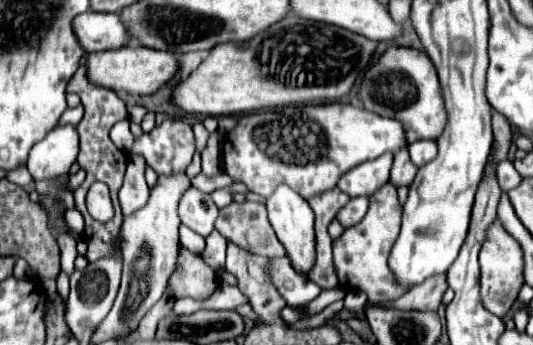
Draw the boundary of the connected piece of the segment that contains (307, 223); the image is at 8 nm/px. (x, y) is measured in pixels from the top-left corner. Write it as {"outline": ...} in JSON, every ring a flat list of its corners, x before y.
{"outline":[[279,184,279,188,275,188,275,192,267,198,265,204,269,212,269,222,279,242,287,250,287,258,291,260,297,272,307,274,315,262,315,232,313,232,313,212,311,212,309,202,303,196,299,196,293,188,289,188,287,184]]}

